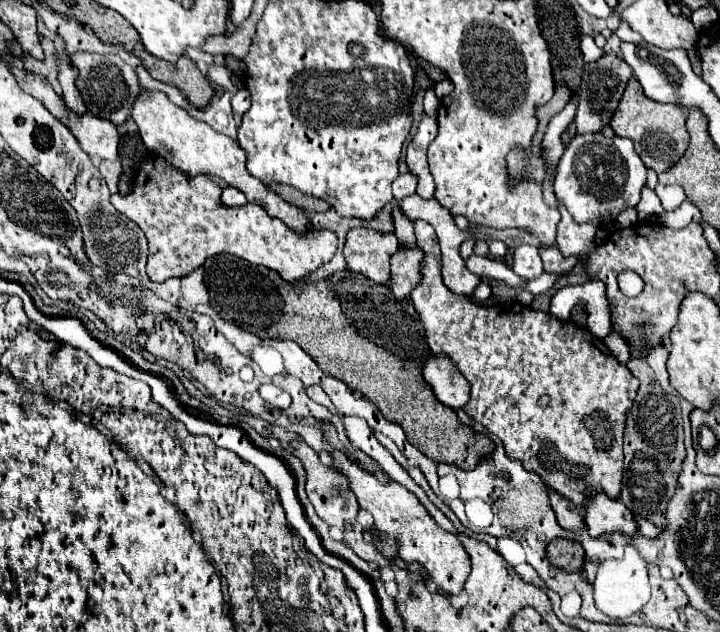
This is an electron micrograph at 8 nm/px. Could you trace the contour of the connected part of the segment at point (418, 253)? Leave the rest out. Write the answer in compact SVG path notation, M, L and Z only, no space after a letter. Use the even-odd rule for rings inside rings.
M400 246L398 252L390 256L392 272L390 272L390 280L386 282L386 286L396 298L400 300L410 298L412 290L422 282L422 272L420 272L422 260L424 260L424 252L420 248Z

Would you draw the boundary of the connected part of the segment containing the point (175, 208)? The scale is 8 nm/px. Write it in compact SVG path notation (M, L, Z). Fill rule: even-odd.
M148 154L140 162L136 175L132 190L126 196L112 194L112 204L146 234L150 248L146 272L156 282L170 276L186 276L200 268L208 256L222 252L244 258L250 264L266 266L286 282L294 282L330 262L338 250L336 232L326 228L318 230L312 224L306 232L296 232L282 224L282 220L270 218L258 204L230 208L220 202L222 188L216 182L204 174L188 176L164 156Z

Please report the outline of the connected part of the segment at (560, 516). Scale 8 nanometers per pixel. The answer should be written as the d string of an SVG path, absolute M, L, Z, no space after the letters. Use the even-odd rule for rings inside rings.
M550 490L550 504L552 504L552 510L556 514L556 520L562 528L566 530L576 530L576 528L582 528L582 506L576 506L572 504L570 500L566 500L564 496L560 496L558 492Z

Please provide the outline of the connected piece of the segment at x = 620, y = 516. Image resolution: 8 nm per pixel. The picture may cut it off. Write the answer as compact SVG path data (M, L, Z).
M604 492L586 496L584 524L588 528L588 534L594 538L616 530L622 530L630 536L636 532L636 522L630 508L626 508L620 498L610 498Z

